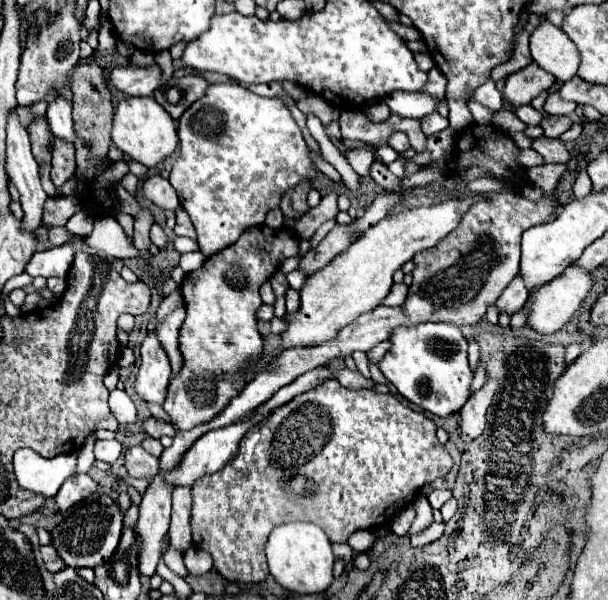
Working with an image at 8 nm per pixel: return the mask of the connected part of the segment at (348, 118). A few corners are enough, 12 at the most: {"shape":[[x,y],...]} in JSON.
{"shape":[[362,112],[340,114],[342,138],[388,144],[392,132],[410,134],[418,154],[426,150],[420,120],[398,118],[372,124]]}

